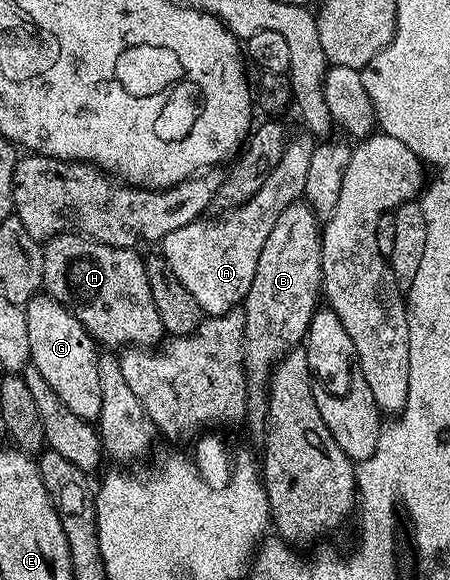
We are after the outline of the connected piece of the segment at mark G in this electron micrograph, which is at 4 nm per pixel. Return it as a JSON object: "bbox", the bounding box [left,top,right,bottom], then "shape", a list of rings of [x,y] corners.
{"bbox":[23,294,101,421],"shape":[[[46,294],[33,297],[23,308],[23,313],[29,325],[31,363],[41,370],[45,382],[53,386],[57,398],[61,398],[61,402],[65,402],[77,418],[98,421],[101,414],[101,378],[97,375],[100,353],[91,335],[81,326],[81,322],[77,322],[77,318],[73,318],[68,308]]]}

